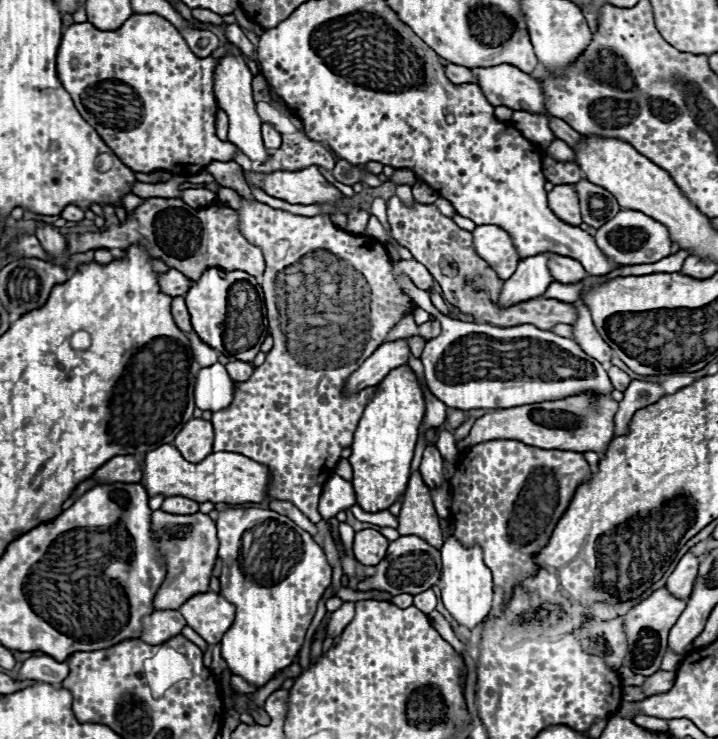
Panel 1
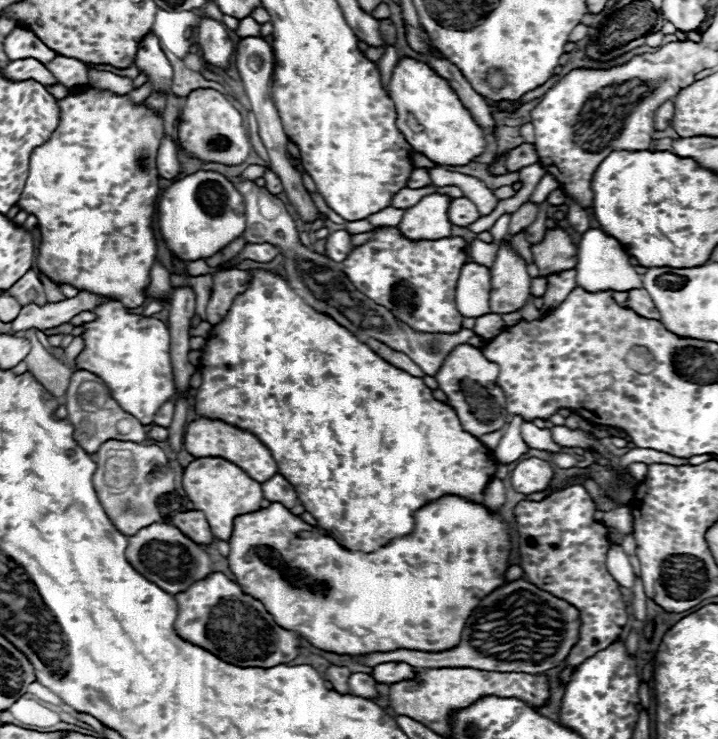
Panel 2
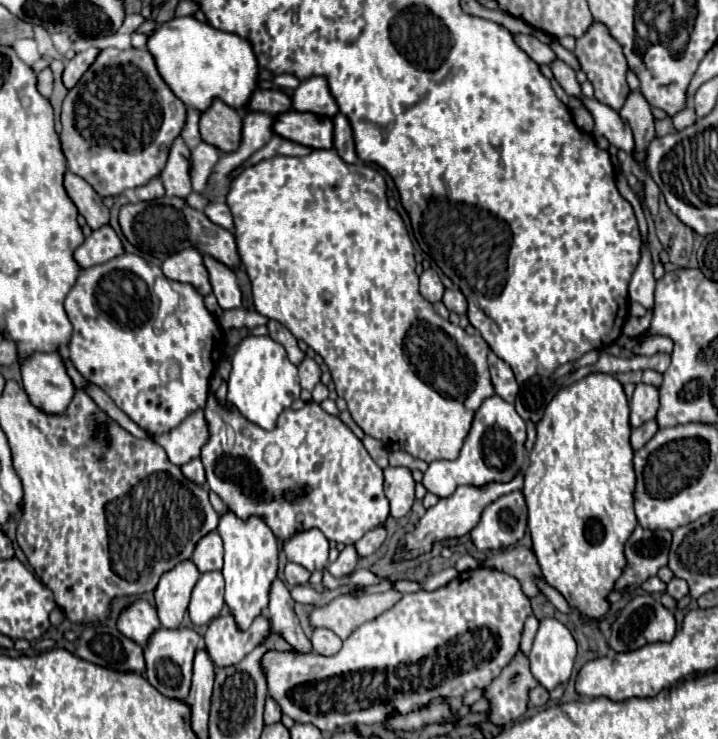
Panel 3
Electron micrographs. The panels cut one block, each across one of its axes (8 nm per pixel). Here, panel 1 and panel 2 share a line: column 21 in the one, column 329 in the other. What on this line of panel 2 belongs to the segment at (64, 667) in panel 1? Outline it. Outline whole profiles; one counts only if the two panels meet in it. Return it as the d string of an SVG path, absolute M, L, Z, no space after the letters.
M332 666L326 674L326 680L330 680L334 684L334 690L340 692L340 694L352 694L350 688L348 688L348 676L350 676L350 670L344 668L344 666Z

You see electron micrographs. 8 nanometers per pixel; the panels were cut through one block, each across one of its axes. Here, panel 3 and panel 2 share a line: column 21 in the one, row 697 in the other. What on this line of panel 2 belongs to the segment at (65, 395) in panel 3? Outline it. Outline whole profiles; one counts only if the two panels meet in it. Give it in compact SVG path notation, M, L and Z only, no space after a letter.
M354 672L350 674L350 688L352 688L352 694L354 696L362 696L362 698L372 698L376 694L374 686L376 682L372 680L370 674L362 674L362 672Z

